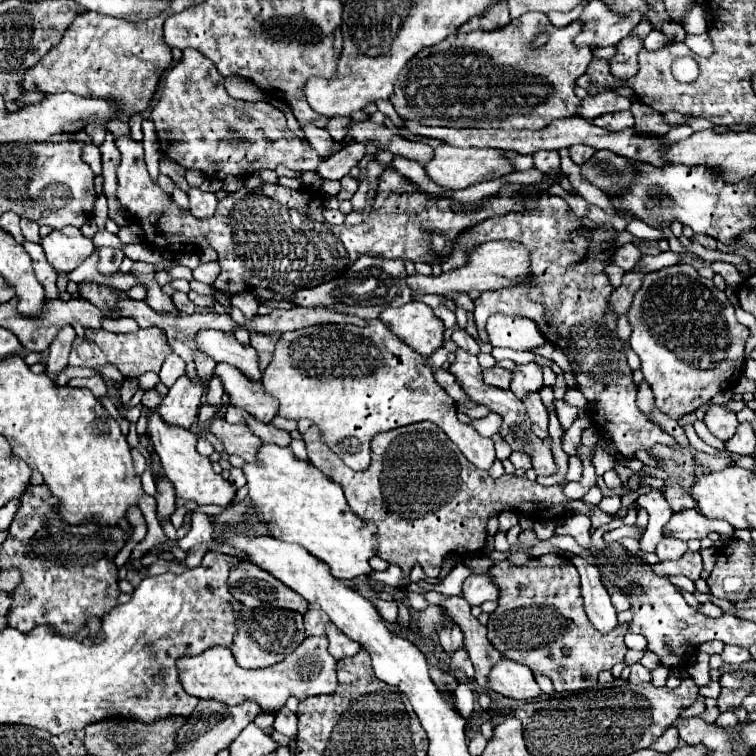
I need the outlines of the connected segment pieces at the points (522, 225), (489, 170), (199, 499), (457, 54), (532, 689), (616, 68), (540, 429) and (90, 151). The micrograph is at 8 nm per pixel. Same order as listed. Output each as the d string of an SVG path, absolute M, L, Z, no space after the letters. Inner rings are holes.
M542 195L538 201L528 199L528 213L508 213L504 217L494 217L490 221L496 223L478 223L474 229L468 229L464 233L464 237L460 235L458 239L458 249L468 251L468 247L478 247L480 243L488 243L488 241L509 240L520 241L520 243L534 243L534 247L530 249L532 253L532 271L534 271L534 279L518 285L518 287L510 287L510 289L500 289L500 291L488 291L482 293L480 299L474 301L474 320L478 325L478 333L480 337L486 341L486 319L494 313L504 313L504 315L520 315L520 317L528 317L532 319L540 333L552 343L556 345L562 353L566 353L572 369L574 369L574 387L578 391L582 391L582 395L586 397L586 401L590 403L590 417L596 425L596 429L600 433L606 433L610 437L610 441L614 443L616 451L626 457L626 459L634 459L636 451L640 449L650 449L652 445L660 443L660 445L668 445L678 449L678 443L668 435L662 433L662 429L658 425L654 425L652 421L648 421L636 407L636 393L638 389L632 383L632 369L626 363L626 341L618 339L616 333L616 317L612 315L612 311L608 307L610 295L614 291L614 287L610 285L610 279L606 275L606 267L612 263L614 253L618 249L616 245L616 229L598 229L594 227L594 231L590 227L586 227L580 217L576 217L576 213L570 209L570 205L558 197L558 195Z
M448 143L436 147L436 155L432 161L426 163L426 173L430 175L432 181L442 185L444 189L466 189L470 185L490 181L490 179L500 179L508 173L514 173L516 167L504 157L504 151L500 149L460 149L452 147Z
M148 411L148 435L150 435L150 441L162 461L166 477L176 487L178 497L182 497L184 501L194 501L198 505L226 507L232 503L232 499L236 495L236 487L212 469L212 463L208 457L204 457L196 451L196 435L192 431L188 431L184 427L168 425L160 419L158 413Z
M526 13L500 31L458 31L406 63L390 103L404 121L454 129L542 129L554 119L576 117L580 115L580 99L574 95L576 79L592 61L590 49L578 49L572 43L580 29L576 21L556 29L544 13ZM542 29L550 33L550 39L542 49L532 49L530 41Z
M502 659L490 673L490 689L518 701L530 701L542 695L542 689L534 681L532 671L526 665Z
M628 35L616 45L616 55L610 59L610 71L618 79L630 79L638 71L638 51L642 49L642 39Z
M530 393L524 399L524 407L528 411L528 417L532 419L532 429L540 439L548 437L548 411L540 401L538 393Z
M86 145L82 159L90 165L90 169L94 171L94 175L102 173L102 165L100 165L100 149L96 145Z

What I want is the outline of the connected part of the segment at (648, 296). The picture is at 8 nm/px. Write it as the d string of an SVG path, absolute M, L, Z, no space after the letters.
M680 263L674 267L648 273L642 283L642 289L634 295L628 319L632 325L632 335L628 343L642 361L644 381L650 385L654 393L654 405L670 419L680 421L680 417L696 411L716 393L736 387L736 369L738 379L742 377L746 361L744 345L750 331L748 327L738 323L734 307L732 303L728 305L728 297L724 295L724 291L716 291L712 279L700 277L692 265Z

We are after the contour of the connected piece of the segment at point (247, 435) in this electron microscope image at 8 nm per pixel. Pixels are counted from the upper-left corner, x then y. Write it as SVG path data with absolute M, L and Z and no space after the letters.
M212 419L210 431L222 439L224 443L224 451L228 455L238 455L244 461L254 461L256 459L256 451L260 449L260 437L256 437L244 423L228 423L226 419Z

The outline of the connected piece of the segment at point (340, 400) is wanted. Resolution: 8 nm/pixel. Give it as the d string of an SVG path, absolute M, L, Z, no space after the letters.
M370 321L368 327L314 325L282 333L282 337L276 343L274 359L264 371L262 385L266 387L268 395L280 401L280 417L296 421L314 421L322 429L328 447L354 471L364 471L370 465L368 447L374 435L418 421L436 423L458 445L458 449L470 463L486 471L492 467L496 459L492 439L480 437L474 427L458 421L454 399L434 379L434 370L439 369L447 361L448 354L447 349L440 348L431 356L422 357L420 353L412 351L406 343L396 339L396 335L392 335L392 331L388 331L388 327L384 327L384 323L380 321Z

